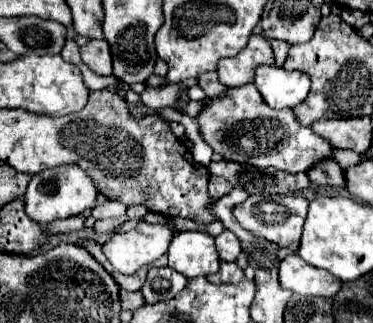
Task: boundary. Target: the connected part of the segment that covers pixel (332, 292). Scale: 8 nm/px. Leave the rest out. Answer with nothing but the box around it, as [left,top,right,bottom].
[280,254,342,300]

